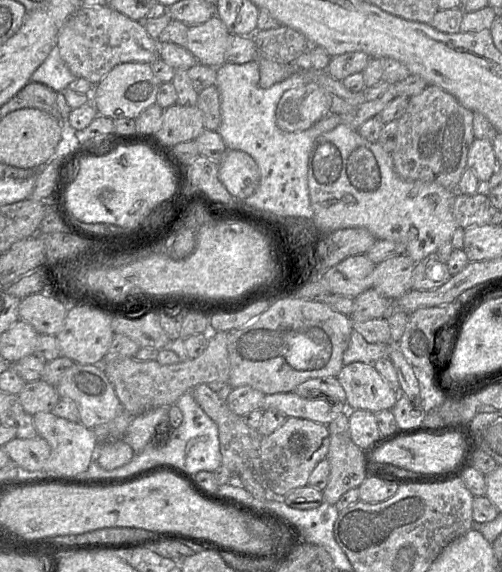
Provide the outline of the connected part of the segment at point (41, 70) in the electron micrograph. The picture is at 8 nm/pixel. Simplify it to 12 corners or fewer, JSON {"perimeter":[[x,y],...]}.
{"perimeter":[[54,46],[31,81],[63,92],[75,78]]}

